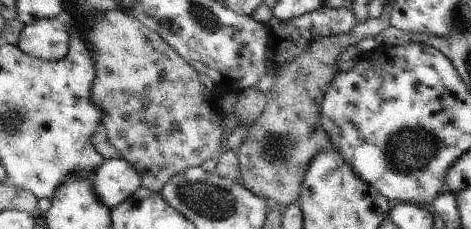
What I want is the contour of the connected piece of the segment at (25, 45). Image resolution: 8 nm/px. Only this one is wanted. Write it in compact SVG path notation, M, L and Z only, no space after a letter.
M64 18L37 19L26 25L16 45L31 58L57 62L69 52L71 30Z

